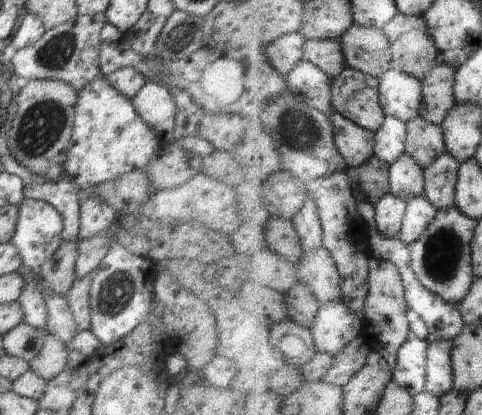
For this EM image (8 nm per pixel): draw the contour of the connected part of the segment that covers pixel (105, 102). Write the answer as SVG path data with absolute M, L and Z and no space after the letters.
M97 78L78 92L65 173L80 189L99 185L129 172L142 171L157 154L159 145L155 134L137 115L132 100L111 88L104 78Z

